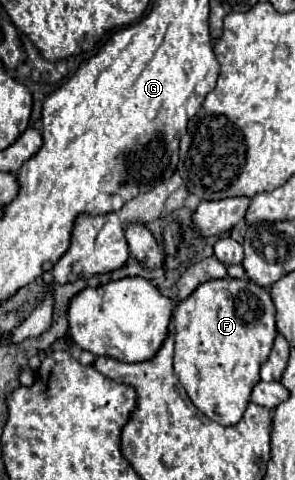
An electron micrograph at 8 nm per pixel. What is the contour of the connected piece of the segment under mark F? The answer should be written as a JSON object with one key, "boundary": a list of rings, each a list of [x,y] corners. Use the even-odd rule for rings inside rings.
{"boundary":[[[221,278],[207,280],[197,286],[197,290],[185,298],[173,312],[175,326],[175,372],[179,382],[187,390],[191,402],[213,422],[223,426],[233,426],[241,420],[253,386],[259,382],[259,368],[267,360],[275,330],[275,306],[269,292],[243,278]]]}

